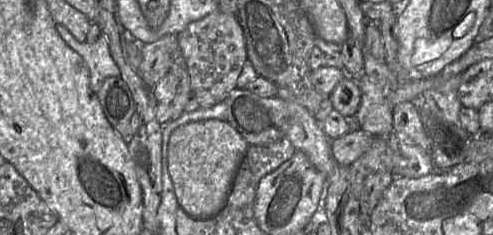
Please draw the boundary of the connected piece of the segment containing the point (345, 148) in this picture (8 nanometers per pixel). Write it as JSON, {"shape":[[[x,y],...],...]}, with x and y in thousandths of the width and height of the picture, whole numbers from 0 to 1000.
{"shape":[[[718,545],[708,566],[671,596],[671,660],[686,702],[710,702],[751,630],[759,587],[759,574]]]}

